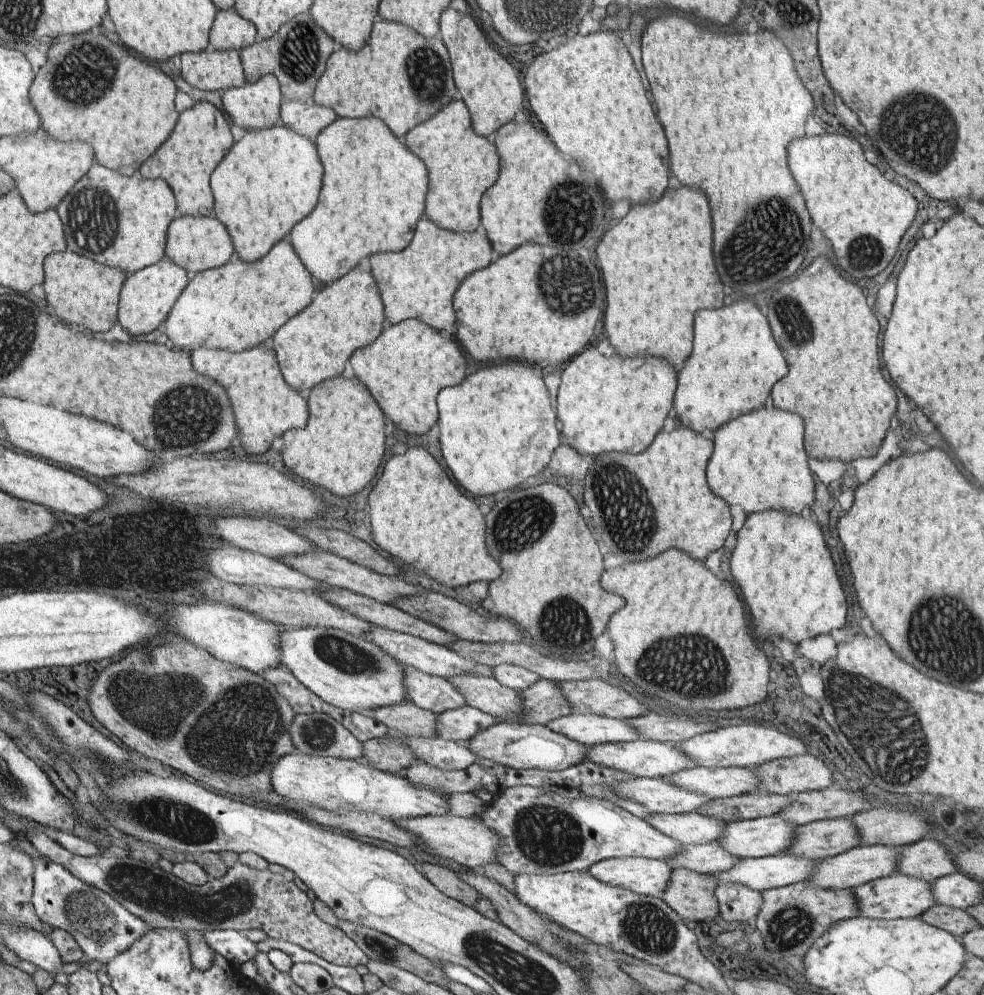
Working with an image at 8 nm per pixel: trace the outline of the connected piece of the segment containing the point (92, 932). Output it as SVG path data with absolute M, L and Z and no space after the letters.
M38 855L35 863L37 864L37 870L35 872L32 901L37 915L48 930L64 929L72 933L90 961L100 960L103 964L106 964L116 955L132 947L142 935L145 935L145 932L156 929L156 927L151 927L147 921L143 921L141 917L131 913L129 909L125 909L121 904L118 904L114 897L102 892L99 888L78 880L78 877L74 876L69 869L52 862L48 857Z

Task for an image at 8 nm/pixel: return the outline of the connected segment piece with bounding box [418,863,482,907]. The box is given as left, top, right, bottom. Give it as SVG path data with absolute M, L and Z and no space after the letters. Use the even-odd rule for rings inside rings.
M421 863L418 865L421 873L438 889L450 898L461 901L462 904L473 906L476 900L482 898L466 881L454 871L434 863Z

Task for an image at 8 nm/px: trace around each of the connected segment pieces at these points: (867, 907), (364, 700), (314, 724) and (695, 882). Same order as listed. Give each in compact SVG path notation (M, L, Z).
M893 872L888 876L857 886L853 889L853 895L860 912L859 916L887 921L919 917L926 909L929 910L929 908L936 905L934 897L931 895L929 884L924 879L917 879Z
M287 628L279 634L279 652L281 664L304 686L342 710L360 712L405 702L404 665L362 636L334 628Z
M326 713L296 714L289 728L296 752L339 759L360 759L363 743Z
M682 867L673 869L672 878L668 887L660 895L660 899L666 901L674 912L687 922L712 922L715 918L719 920L720 905L717 901L717 877L714 875L702 874Z

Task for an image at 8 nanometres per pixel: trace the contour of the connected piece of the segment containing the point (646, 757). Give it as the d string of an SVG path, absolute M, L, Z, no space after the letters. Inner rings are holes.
M644 739L623 743L606 743L590 747L585 758L594 764L616 769L634 777L660 778L679 770L696 766L693 764L693 760L690 760L677 746L678 744L645 741Z

